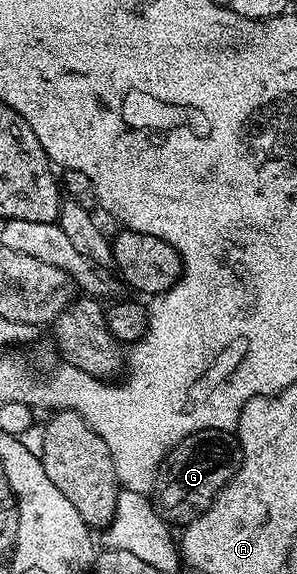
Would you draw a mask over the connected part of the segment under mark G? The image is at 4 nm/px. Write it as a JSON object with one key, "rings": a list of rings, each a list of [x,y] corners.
{"rings":[[[206,429],[189,435],[163,458],[155,480],[153,504],[156,512],[172,526],[186,527],[212,505],[215,497],[237,475],[243,452],[234,432]]]}

